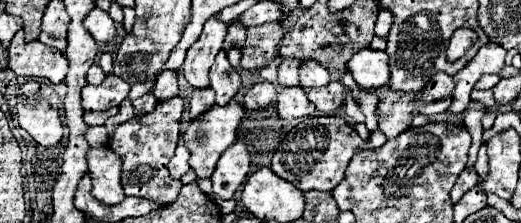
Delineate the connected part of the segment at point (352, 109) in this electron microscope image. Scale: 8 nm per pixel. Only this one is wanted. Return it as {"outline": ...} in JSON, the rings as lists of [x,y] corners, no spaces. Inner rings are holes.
{"outline":[[[348,89],[345,93],[346,93],[346,100],[345,100],[346,114],[352,118],[355,124],[364,122],[365,116],[360,111],[360,108],[356,104],[356,102],[354,102],[351,90]]]}

